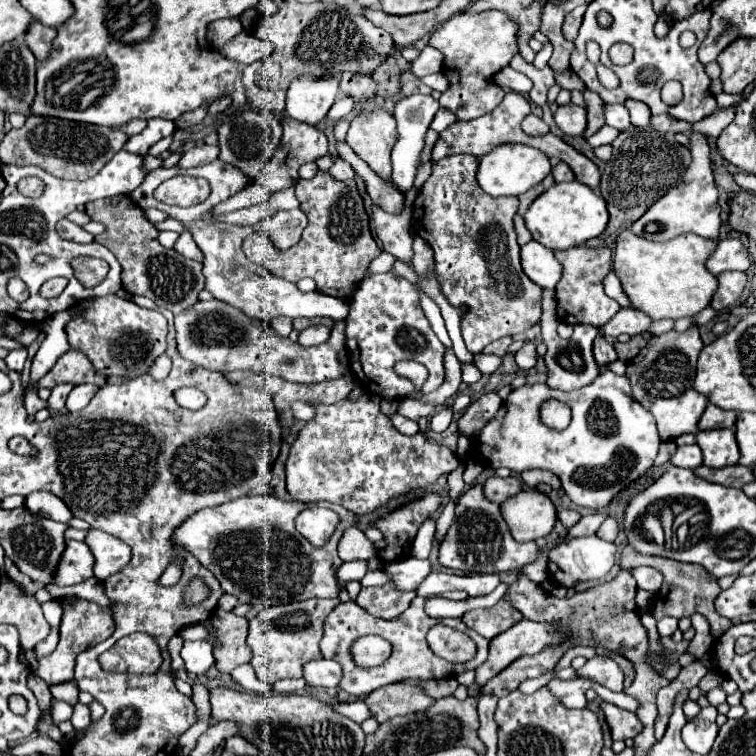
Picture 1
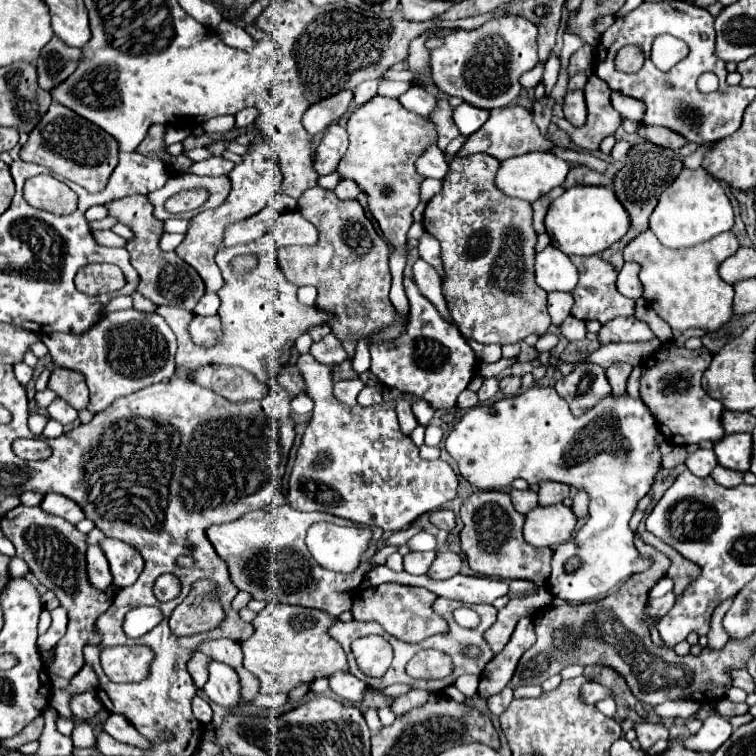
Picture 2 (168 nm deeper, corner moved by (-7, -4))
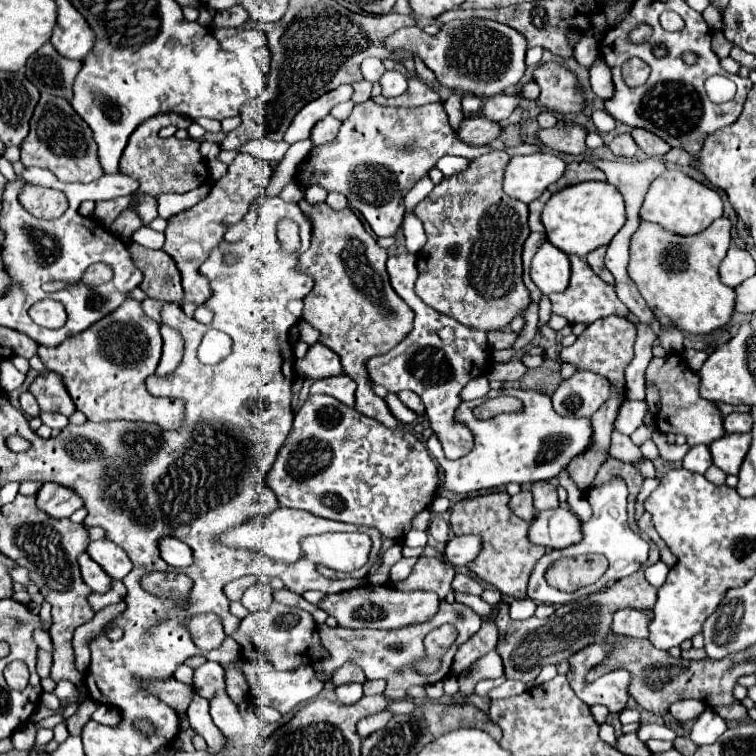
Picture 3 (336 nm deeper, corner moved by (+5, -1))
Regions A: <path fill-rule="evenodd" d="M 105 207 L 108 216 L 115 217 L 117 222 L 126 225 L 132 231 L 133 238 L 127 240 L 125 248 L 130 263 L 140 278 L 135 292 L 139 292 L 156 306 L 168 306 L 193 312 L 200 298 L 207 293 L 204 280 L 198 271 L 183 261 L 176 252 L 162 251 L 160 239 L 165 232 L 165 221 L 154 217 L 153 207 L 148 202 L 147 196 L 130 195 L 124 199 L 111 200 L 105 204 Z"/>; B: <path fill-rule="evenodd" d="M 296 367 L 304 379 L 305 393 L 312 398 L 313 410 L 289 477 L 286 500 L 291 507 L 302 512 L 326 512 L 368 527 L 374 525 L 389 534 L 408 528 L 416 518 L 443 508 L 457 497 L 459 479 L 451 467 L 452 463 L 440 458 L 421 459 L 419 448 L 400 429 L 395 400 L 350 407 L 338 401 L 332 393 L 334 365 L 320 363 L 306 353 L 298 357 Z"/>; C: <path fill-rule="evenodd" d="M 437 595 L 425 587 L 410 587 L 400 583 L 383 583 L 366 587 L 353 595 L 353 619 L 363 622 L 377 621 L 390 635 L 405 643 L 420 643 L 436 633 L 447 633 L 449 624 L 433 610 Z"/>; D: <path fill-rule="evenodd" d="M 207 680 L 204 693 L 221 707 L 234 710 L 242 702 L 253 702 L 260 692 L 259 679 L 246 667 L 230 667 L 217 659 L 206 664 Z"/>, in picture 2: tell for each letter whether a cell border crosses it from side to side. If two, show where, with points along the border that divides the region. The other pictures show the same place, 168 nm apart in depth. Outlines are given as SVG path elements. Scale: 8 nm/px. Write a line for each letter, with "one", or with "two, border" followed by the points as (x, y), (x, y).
A: one
B: one
C: one
D: two, border (234, 668), (238, 676), (239, 693), (242, 701)

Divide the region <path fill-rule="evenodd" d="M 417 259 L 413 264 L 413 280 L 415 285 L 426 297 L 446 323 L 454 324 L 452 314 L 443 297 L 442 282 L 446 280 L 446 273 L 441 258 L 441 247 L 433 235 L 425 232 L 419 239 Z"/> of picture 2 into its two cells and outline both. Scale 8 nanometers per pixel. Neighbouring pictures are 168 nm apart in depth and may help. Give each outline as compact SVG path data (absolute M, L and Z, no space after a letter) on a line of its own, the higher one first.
M425 232L419 239L417 257L421 258L424 262L428 262L435 271L438 272L441 282L446 280L446 273L441 258L441 247L439 242L433 235Z
M419 257L413 264L413 280L423 297L426 297L436 307L442 319L450 325L454 324L452 314L447 307L446 298L443 297L443 286L438 272Z

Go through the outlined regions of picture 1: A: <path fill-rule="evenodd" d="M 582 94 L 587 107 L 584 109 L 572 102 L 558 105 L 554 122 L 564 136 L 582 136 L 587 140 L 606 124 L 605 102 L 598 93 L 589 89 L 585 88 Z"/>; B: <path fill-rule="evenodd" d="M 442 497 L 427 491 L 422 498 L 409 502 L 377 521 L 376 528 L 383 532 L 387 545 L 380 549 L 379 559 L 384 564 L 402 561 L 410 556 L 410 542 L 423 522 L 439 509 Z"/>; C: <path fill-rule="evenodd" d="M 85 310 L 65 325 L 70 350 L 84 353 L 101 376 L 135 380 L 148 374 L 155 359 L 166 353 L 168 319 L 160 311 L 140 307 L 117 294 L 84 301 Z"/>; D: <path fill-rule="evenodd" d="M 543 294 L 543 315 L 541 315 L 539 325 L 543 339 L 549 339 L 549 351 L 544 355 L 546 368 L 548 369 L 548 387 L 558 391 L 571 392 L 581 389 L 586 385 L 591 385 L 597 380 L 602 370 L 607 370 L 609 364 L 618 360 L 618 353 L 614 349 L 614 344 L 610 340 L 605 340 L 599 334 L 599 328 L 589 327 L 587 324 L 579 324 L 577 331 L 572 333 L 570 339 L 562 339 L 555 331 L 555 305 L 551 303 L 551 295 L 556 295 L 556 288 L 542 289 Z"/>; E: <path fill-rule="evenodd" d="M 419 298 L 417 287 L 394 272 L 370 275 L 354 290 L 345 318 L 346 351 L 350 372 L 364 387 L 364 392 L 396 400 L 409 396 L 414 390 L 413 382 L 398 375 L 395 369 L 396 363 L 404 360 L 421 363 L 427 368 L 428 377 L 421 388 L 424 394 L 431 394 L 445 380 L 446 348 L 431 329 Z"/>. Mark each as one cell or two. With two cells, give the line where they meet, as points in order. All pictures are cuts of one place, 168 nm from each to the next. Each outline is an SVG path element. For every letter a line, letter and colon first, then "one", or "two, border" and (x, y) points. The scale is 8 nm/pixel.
A: two, border (585, 109), (586, 125), (582, 136)
B: one
C: one
D: two, border (598, 333), (592, 342), (592, 353), (594, 361), (601, 370)
E: one

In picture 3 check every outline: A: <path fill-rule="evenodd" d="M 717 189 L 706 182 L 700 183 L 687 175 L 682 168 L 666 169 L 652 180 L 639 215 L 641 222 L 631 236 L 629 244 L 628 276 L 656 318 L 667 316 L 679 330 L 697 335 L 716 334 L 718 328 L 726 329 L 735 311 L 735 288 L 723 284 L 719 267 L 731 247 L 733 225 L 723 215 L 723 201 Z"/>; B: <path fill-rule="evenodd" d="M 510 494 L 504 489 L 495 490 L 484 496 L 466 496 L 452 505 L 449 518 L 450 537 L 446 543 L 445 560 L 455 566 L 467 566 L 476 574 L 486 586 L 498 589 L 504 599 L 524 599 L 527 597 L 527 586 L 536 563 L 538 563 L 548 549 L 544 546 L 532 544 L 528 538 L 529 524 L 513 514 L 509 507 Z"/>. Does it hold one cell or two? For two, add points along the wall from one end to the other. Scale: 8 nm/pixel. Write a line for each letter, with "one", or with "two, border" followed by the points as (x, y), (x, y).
A: two, border (722, 214), (697, 233), (689, 235), (675, 233), (655, 222), (641, 220)
B: two, border (452, 535), (476, 533), (482, 540), (477, 556), (466, 565)

